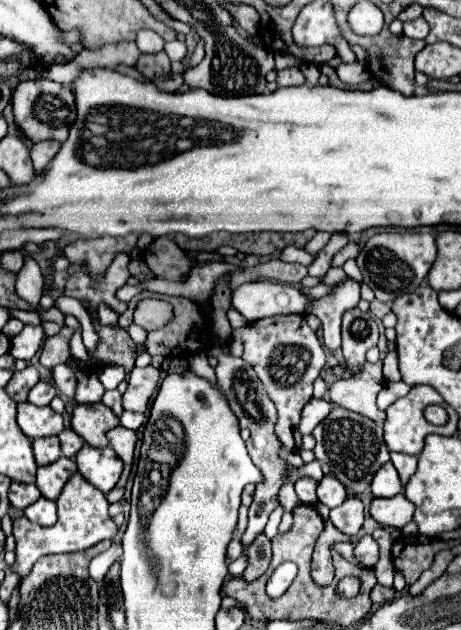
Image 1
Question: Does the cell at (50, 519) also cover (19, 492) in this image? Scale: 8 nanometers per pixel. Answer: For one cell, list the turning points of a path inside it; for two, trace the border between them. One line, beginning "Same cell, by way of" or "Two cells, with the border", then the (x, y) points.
Two cells, with the border (24, 510), (26, 507), (32, 505), (32, 503), (35, 503), (42, 496)

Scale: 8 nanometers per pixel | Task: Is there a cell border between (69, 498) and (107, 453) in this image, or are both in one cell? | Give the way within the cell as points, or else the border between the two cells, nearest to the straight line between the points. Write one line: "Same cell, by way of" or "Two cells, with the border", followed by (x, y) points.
Two cells, with the border (77, 472), (86, 481), (89, 481), (94, 487), (97, 487), (102, 493), (106, 494)

